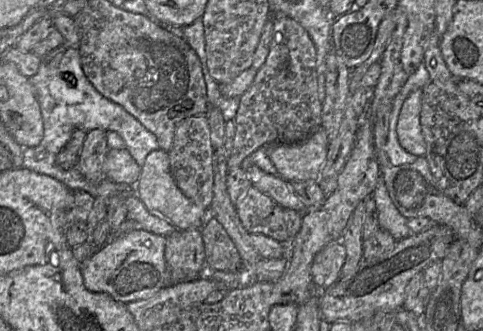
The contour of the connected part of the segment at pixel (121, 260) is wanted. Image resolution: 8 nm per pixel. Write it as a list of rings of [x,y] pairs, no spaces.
[[[142,229],[111,239],[97,253],[80,263],[84,285],[91,292],[107,293],[114,300],[124,304],[148,298],[167,286],[169,267],[165,259],[165,246],[166,236]]]

